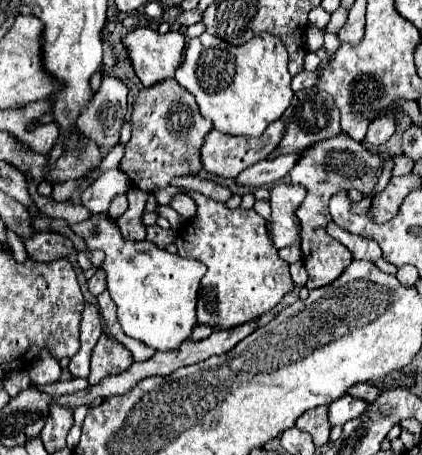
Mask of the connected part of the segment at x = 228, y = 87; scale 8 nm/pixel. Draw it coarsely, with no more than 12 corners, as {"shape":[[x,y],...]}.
{"shape":[[191,38],[175,80],[213,126],[261,136],[289,108],[289,54]]}

